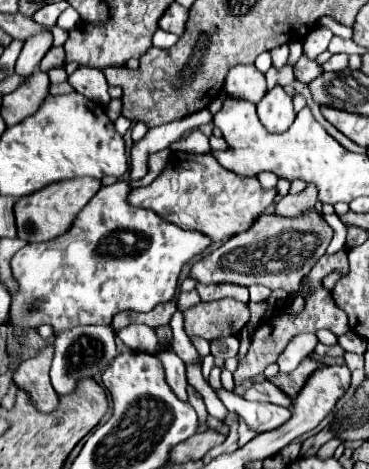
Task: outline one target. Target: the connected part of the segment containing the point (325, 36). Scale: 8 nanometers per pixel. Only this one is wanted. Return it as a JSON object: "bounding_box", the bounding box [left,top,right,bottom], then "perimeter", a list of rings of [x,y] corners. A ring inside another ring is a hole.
{"bounding_box":[303,27,333,59],"perimeter":[[[323,27],[313,29],[305,37],[305,41],[303,41],[303,53],[305,53],[305,57],[307,59],[315,59],[319,53],[327,51],[327,45],[329,45],[331,37],[333,37],[333,33],[329,29],[323,29]]]}

